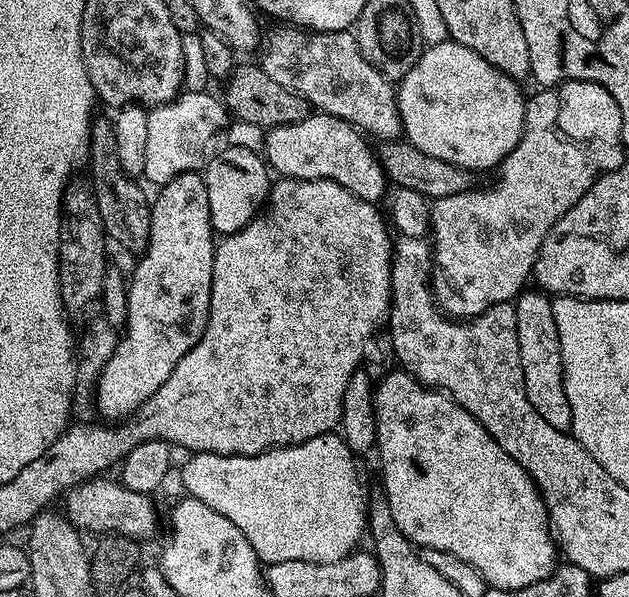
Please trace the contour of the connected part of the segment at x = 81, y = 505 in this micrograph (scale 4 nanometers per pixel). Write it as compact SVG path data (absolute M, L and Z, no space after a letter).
M97 476L63 495L62 513L81 532L89 530L95 536L119 534L125 538L141 540L140 538L152 538L156 534L156 506L152 501L147 494L128 490L119 480L111 482L108 476Z

